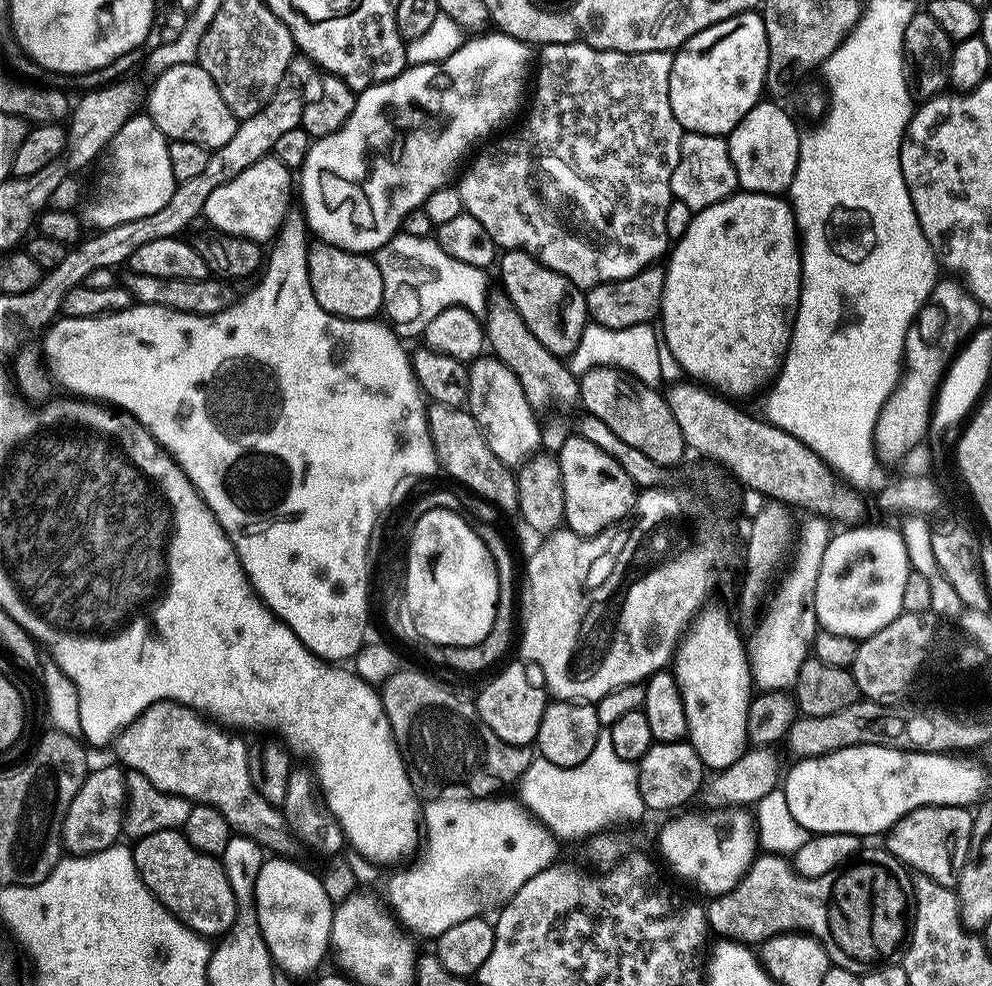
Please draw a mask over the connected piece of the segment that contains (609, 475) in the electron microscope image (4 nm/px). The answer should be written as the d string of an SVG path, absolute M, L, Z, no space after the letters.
M568 434L562 442L558 459L562 470L564 524L567 531L579 536L596 536L632 515L638 488L613 453L594 446L594 442L586 442L586 438Z

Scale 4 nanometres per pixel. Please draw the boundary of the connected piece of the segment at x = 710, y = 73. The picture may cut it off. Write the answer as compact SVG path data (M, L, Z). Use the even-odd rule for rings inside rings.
M759 11L739 12L677 48L670 70L670 110L685 132L727 137L765 95L768 43Z

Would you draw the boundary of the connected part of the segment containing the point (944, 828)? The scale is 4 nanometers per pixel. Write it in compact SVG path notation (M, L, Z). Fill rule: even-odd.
M934 806L914 810L900 819L883 837L883 847L913 873L930 878L942 886L955 889L962 866L970 850L973 813L967 807Z

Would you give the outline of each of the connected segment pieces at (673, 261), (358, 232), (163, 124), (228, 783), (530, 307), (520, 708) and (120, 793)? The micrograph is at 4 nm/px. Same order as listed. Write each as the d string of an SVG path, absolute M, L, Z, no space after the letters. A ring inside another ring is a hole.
M737 190L714 206L699 209L693 215L690 226L686 226L686 234L671 245L667 260L658 317L658 324L662 329L662 344L667 355L669 357L672 355L676 359L677 366L688 375L685 377L691 378L717 393L737 398L736 396L752 396L759 388L767 389L775 381L784 364L784 355L788 352L788 343L792 337L792 323L796 321L796 311L800 305L800 241L791 203L780 196L767 196L761 192Z
M492 30L487 34L476 34L471 38L465 39L464 45L458 50L454 50L454 54L450 54L450 58L439 60L437 64L414 64L405 67L404 71L399 72L393 80L375 84L367 88L366 91L359 93L354 102L354 110L350 110L350 118L346 118L346 122L342 122L342 126L338 130L334 130L334 134L326 134L325 136L313 139L310 146L310 154L306 154L306 162L298 169L298 200L299 203L300 200L304 203L304 208L302 207L302 220L306 225L307 231L311 235L313 232L316 235L313 237L319 243L338 246L347 252L374 254L378 251L391 236L395 236L401 231L406 214L410 214L410 210L421 207L430 198L430 194L436 192L438 186L447 185L451 181L448 179L452 175L454 175L453 177L457 175L456 163L464 155L467 157L477 147L476 140L485 139L484 141L487 141L489 139L487 136L503 120L510 119L519 110L520 99L523 96L525 99L526 96L524 83L527 80L529 83L530 65L533 63L533 60L533 49L525 44L524 41L513 36L508 36L502 31Z
M169 63L169 68L152 84L152 89L146 92L146 112L152 117L152 121L162 130L162 134L169 141L181 140L182 142L198 142L209 150L226 146L230 138L234 138L234 130L238 123L236 115L222 102L222 94L218 94L218 86L214 86L214 78L202 70L200 64L176 64Z
M159 700L156 704L152 704L138 718L134 718L134 722L130 722L123 728L114 738L114 749L116 748L115 759L119 761L125 769L137 772L138 774L146 774L146 778L150 778L150 782L154 786L158 786L158 790L169 792L175 796L181 796L192 801L193 804L205 804L214 810L218 810L218 814L222 814L222 818L226 818L228 825L232 827L233 833L238 836L250 838L254 843L259 844L261 848L272 854L288 854L294 845L294 837L288 828L288 823L284 821L283 811L277 805L266 802L266 798L262 798L262 794L258 794L258 790L254 790L254 782L250 782L250 770L248 769L248 750L249 745L243 744L239 740L239 735L229 734L223 727L217 726L213 721L205 718L195 708L187 708L184 704L179 704L173 700Z
M520 248L504 250L498 256L498 269L502 291L514 302L518 314L522 314L522 322L550 350L550 354L561 358L571 357L572 351L582 338L582 330L589 324L588 307L584 301L585 293L570 278L550 270L542 262L538 262L528 252Z
M523 663L508 664L480 693L474 697L476 712L480 715L481 724L485 724L502 742L531 745L538 734L538 725L542 722L542 714L550 700L528 677L529 669Z
M111 763L105 768L93 767L84 777L78 794L74 794L60 835L65 853L73 856L89 856L98 850L106 850L121 839L126 803L124 772L119 763Z

